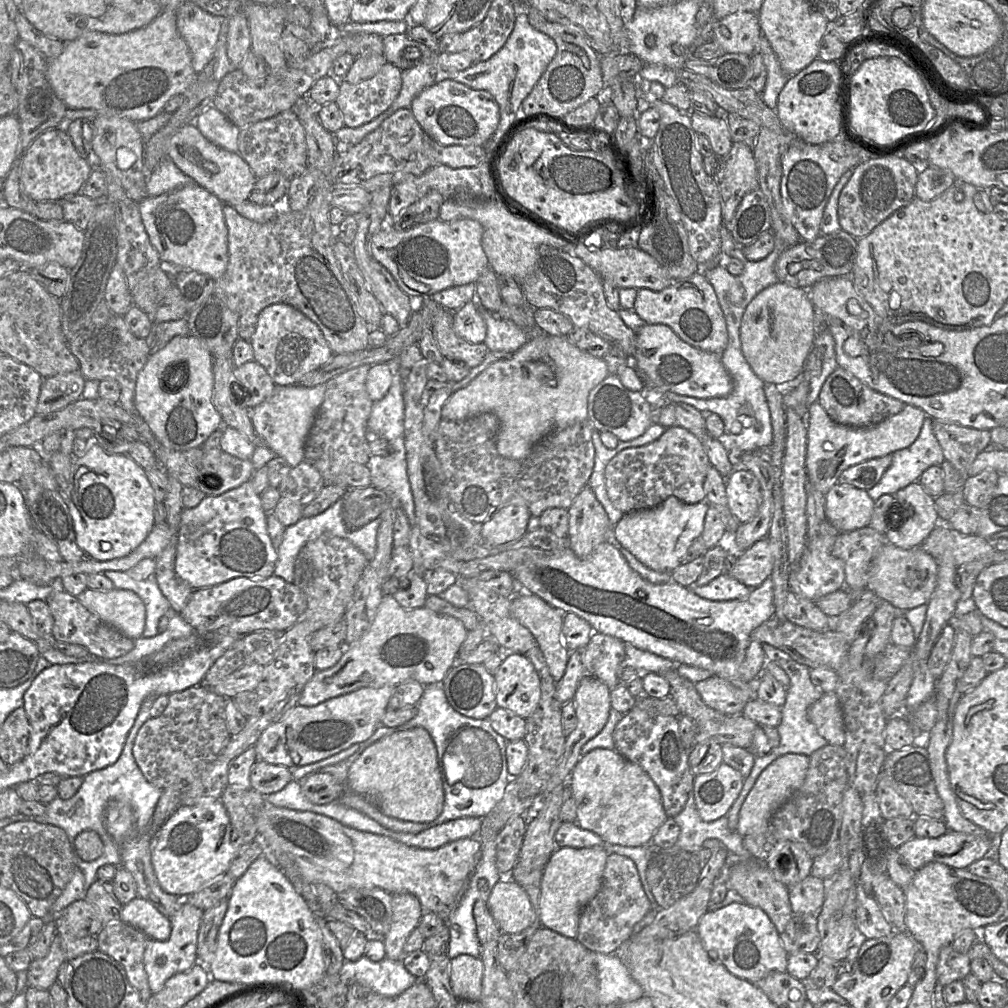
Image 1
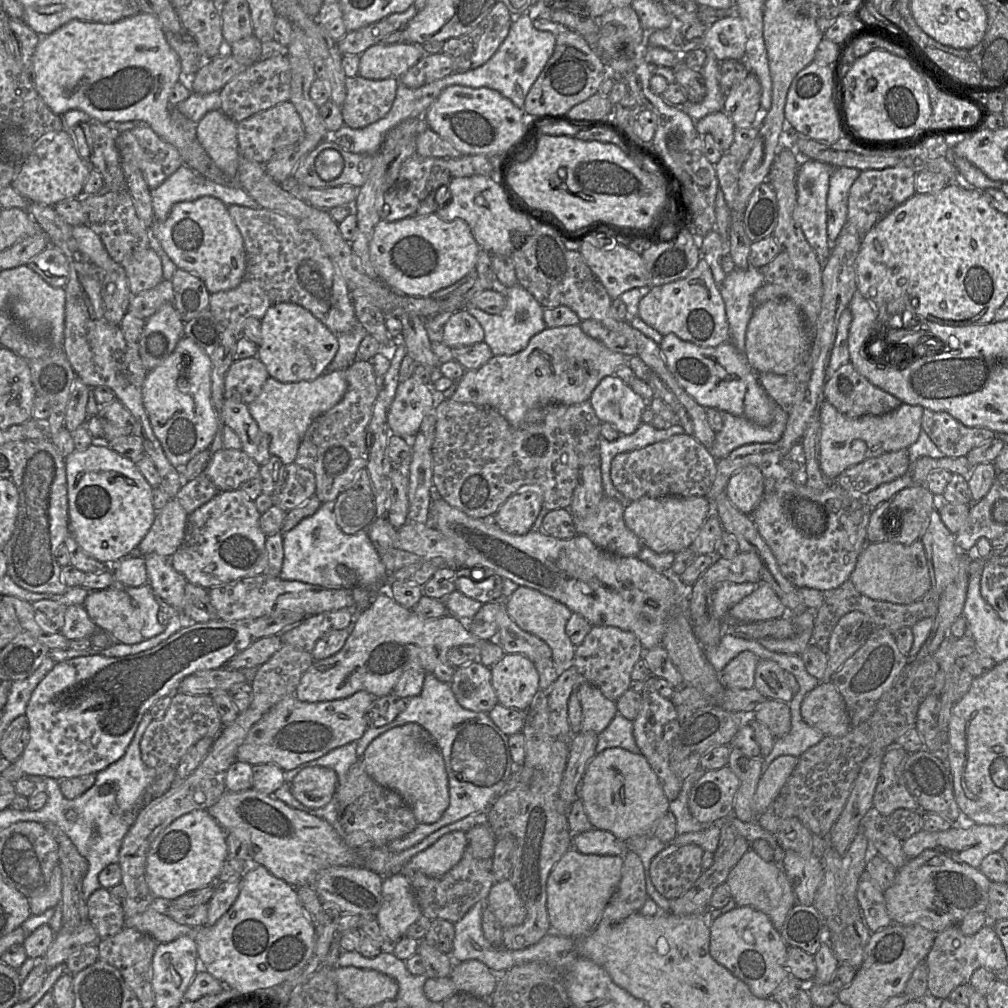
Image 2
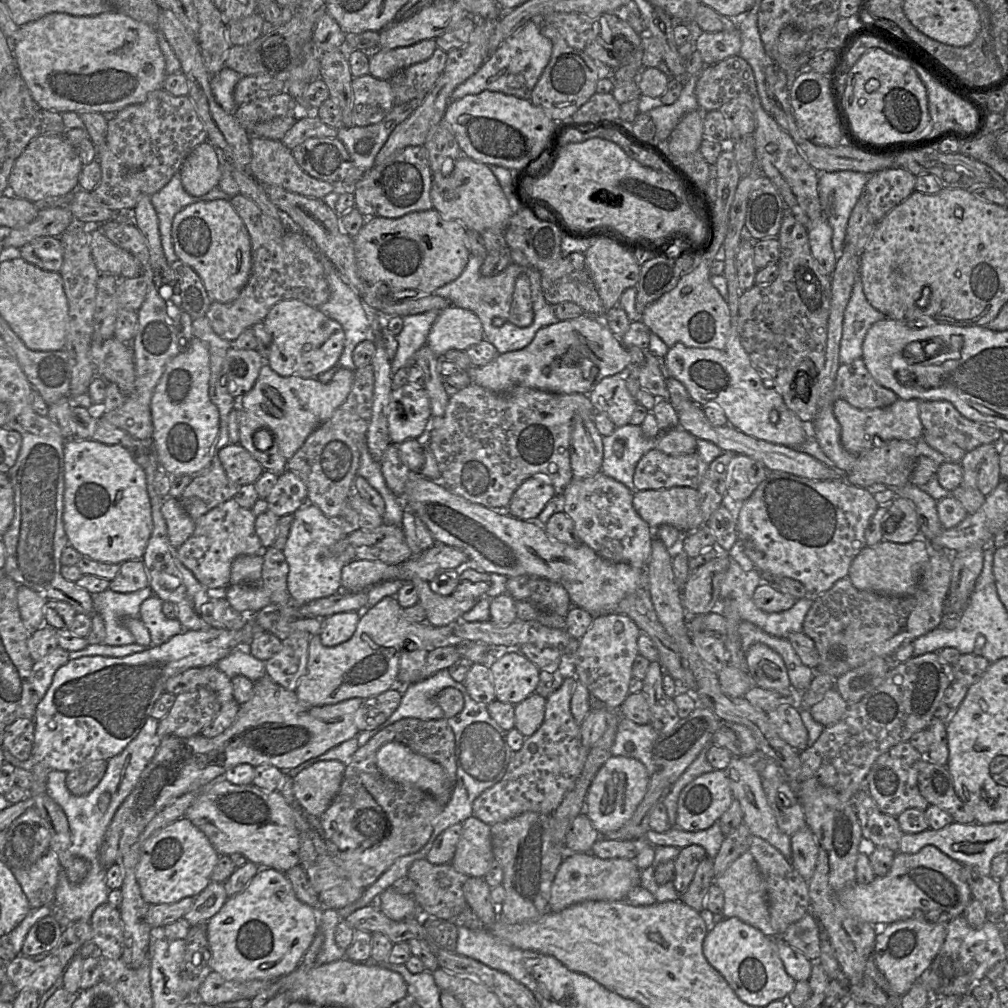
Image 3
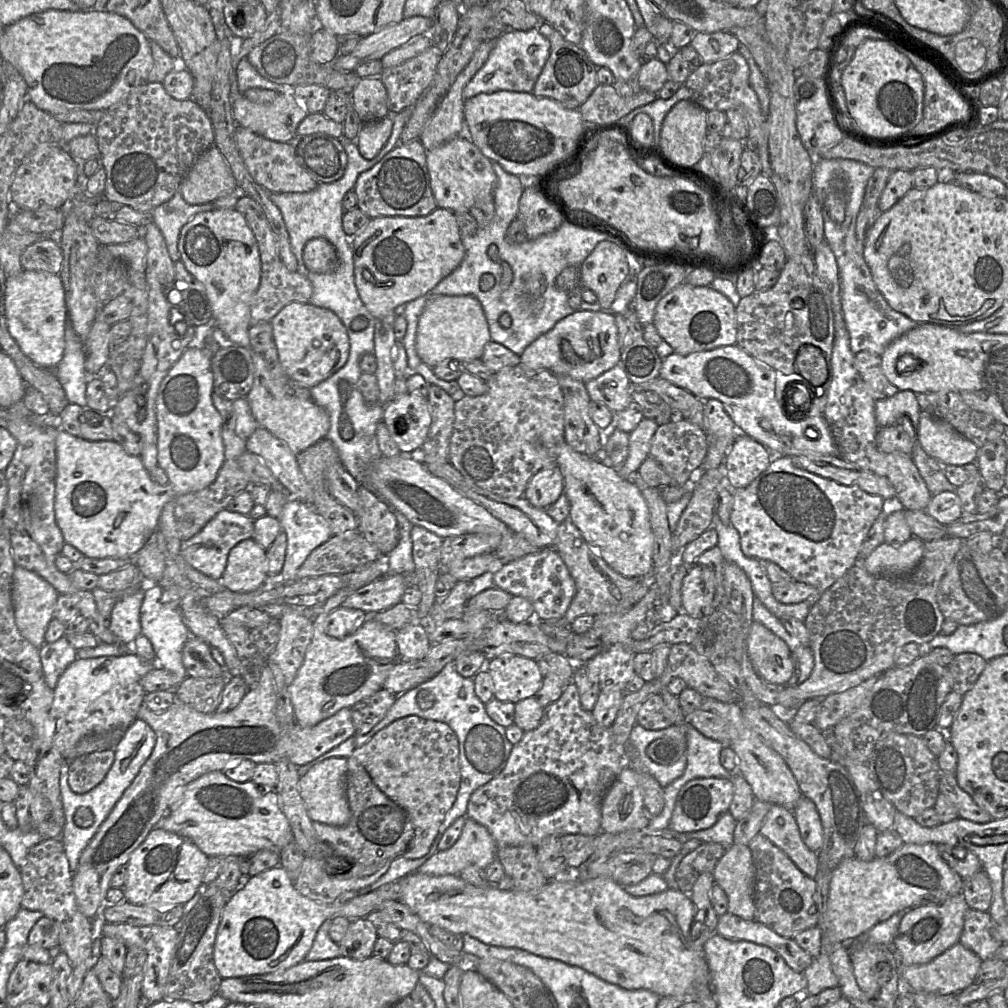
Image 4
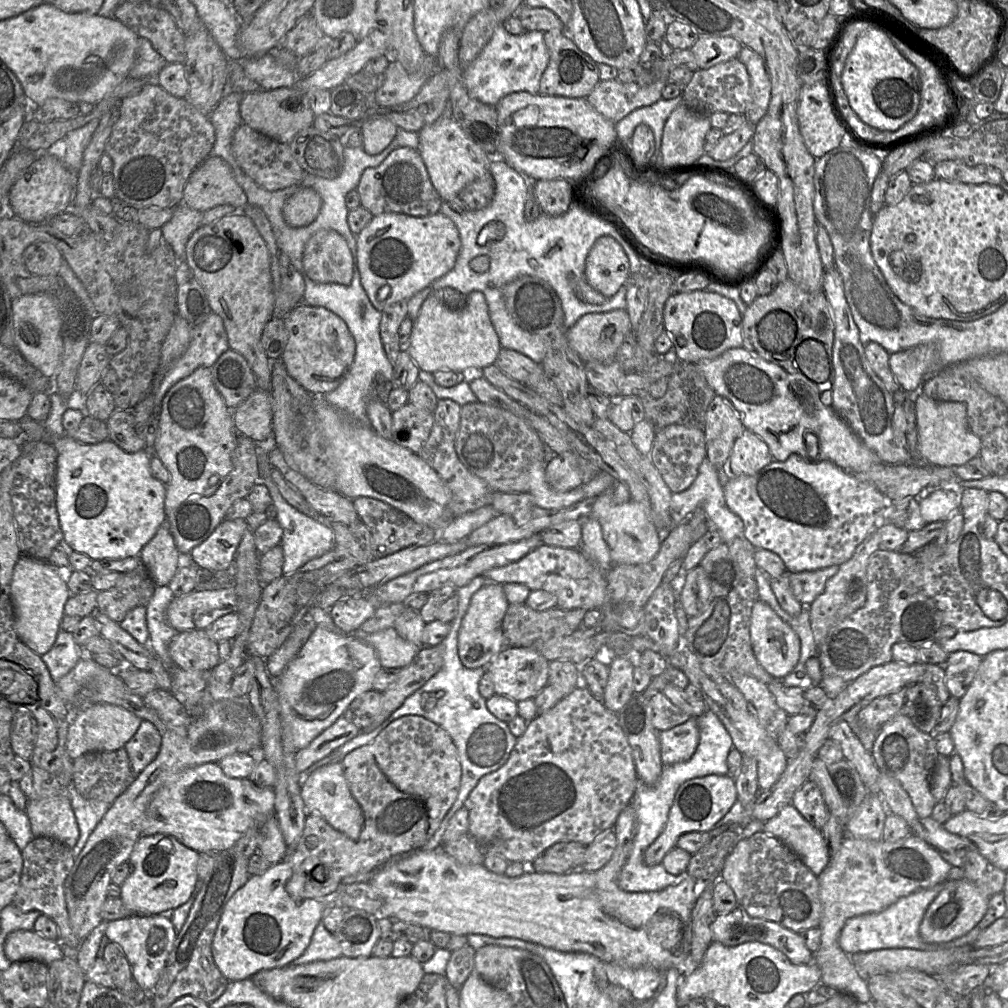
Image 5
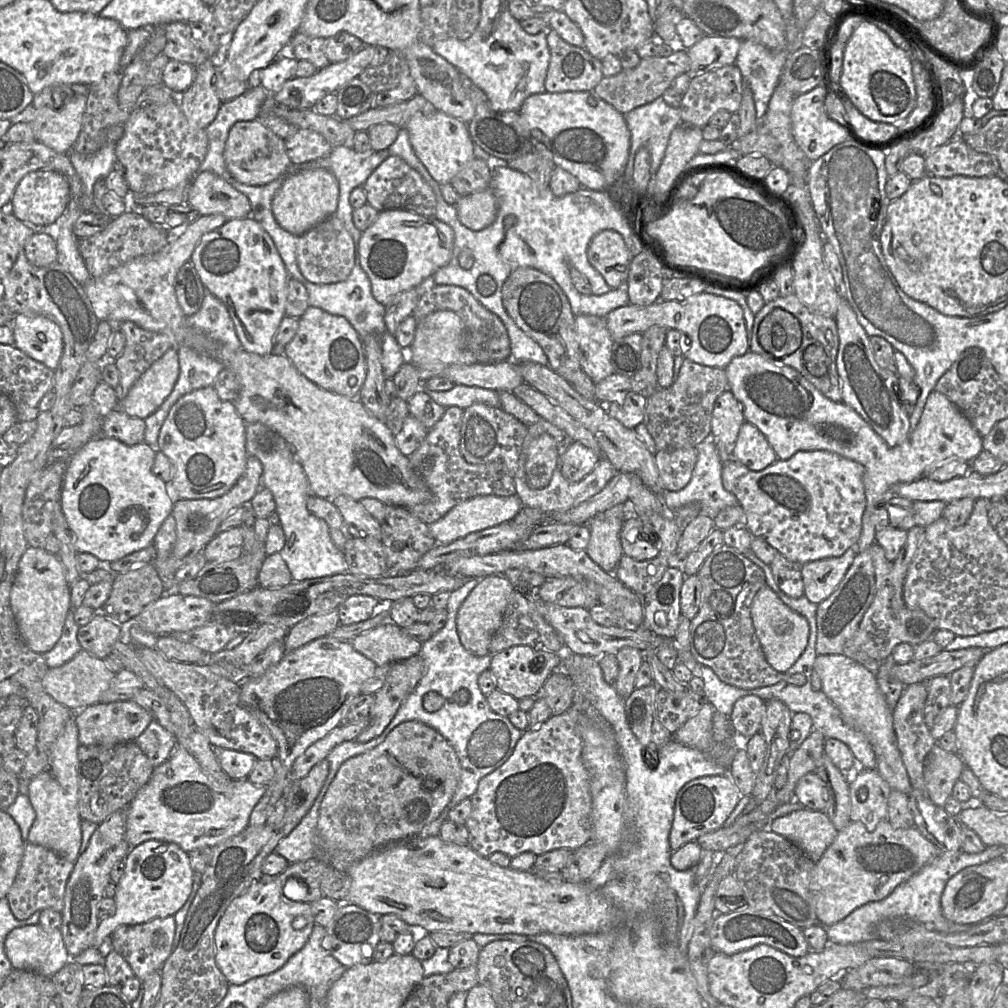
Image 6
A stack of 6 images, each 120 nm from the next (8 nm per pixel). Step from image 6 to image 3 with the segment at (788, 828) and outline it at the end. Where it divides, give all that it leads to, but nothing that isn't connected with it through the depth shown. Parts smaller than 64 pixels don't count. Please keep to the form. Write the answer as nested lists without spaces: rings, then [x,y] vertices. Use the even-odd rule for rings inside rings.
[[[733,756],[725,770],[732,796],[741,806],[743,813],[743,823],[746,824],[753,836],[758,836],[777,848],[790,861],[791,857],[791,836],[785,834],[778,827],[776,817],[768,803],[761,784],[761,775],[756,767],[747,763],[741,757]]]

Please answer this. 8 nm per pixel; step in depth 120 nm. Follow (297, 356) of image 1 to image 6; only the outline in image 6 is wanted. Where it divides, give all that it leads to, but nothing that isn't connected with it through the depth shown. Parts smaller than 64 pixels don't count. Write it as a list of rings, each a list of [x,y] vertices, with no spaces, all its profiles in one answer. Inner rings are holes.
[[[309,306],[299,318],[297,332],[285,346],[283,354],[301,374],[319,387],[351,400],[359,400],[367,371],[364,345],[345,317]]]

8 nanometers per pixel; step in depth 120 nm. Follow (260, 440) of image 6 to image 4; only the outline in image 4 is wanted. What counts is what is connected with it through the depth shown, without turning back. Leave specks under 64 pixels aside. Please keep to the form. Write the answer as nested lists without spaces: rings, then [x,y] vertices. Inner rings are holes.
[[[294,498],[288,499],[277,519],[287,536],[286,557],[278,578],[280,582],[292,582],[309,554],[333,533],[312,505]]]

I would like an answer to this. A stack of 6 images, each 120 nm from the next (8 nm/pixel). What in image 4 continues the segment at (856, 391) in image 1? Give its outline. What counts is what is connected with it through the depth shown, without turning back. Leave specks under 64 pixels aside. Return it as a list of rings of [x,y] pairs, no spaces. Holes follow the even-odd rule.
[[[861,351],[855,355],[855,367],[876,401],[890,398],[899,392],[882,371],[881,356]]]

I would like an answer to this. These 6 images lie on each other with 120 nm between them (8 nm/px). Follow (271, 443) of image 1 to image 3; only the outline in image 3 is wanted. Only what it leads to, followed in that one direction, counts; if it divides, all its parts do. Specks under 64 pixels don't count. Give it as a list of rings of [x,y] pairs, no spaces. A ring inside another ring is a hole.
[[[265,363],[254,387],[238,401],[238,407],[260,418],[278,441],[280,453],[289,460],[304,444],[308,436],[347,399],[353,385],[354,372],[341,368],[333,378],[323,383],[318,379],[298,376],[283,377]]]

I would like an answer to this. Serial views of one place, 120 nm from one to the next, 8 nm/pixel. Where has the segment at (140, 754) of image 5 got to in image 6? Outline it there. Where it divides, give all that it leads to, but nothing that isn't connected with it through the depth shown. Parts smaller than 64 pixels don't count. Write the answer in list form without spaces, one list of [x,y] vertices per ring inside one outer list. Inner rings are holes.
[[[154,720],[135,742],[154,767],[168,760],[177,745],[175,736]]]

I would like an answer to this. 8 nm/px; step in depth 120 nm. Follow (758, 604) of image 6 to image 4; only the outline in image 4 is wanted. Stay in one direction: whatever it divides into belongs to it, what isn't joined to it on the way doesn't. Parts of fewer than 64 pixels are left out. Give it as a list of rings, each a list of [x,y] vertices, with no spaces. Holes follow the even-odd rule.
[[[753,621],[751,624],[747,654],[761,677],[773,684],[787,684],[793,672],[789,647],[759,622]]]

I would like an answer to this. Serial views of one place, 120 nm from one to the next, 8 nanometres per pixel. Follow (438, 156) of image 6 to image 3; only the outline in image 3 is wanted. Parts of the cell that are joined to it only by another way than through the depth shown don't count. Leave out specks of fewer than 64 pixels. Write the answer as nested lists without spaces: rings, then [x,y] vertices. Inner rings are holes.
[[[464,155],[453,161],[453,165],[448,176],[444,176],[440,171],[432,173],[430,197],[433,209],[445,220],[462,223],[467,230],[482,233],[489,228],[504,229],[505,238],[505,227],[514,214],[515,207],[506,197],[490,166]]]

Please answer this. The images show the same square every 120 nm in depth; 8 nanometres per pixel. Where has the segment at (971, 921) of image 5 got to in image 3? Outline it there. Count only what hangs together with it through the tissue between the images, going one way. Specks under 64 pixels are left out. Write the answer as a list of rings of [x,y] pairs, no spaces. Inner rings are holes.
[[[909,918],[887,924],[885,929],[877,934],[873,951],[873,959],[877,968],[884,974],[890,988],[897,995],[906,994],[915,981],[921,978],[926,970],[930,969],[933,960],[942,947],[947,935],[948,923],[929,922],[924,918]]]

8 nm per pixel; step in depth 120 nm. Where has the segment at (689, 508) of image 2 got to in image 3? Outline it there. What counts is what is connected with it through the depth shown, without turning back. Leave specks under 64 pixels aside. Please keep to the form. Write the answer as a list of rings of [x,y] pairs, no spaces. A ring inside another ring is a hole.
[[[672,487],[661,490],[635,491],[633,507],[652,530],[671,525],[681,533],[689,532],[689,521],[699,501],[697,490]]]

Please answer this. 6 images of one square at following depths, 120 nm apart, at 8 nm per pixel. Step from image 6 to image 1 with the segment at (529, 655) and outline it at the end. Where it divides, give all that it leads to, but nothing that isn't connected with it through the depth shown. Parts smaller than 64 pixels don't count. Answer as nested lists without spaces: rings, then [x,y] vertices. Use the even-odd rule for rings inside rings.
[[[505,653],[494,680],[498,707],[524,719],[535,711],[541,697],[541,677],[526,655]]]

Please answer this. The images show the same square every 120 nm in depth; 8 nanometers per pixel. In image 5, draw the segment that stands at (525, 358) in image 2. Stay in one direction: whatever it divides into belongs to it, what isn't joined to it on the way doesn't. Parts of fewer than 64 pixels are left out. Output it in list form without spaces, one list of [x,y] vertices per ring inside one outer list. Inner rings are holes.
[[[626,310],[589,313],[567,329],[570,348],[584,361],[611,362],[627,333],[632,330]]]

